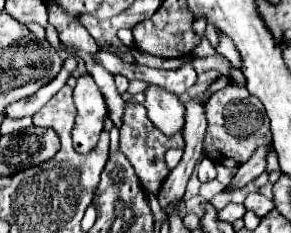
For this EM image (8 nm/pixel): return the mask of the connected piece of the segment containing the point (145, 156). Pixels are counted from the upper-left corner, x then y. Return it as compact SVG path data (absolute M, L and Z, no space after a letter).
M126 103L124 107L124 117L122 117L122 127L120 127L120 151L128 157L132 163L136 175L140 177L142 187L156 195L166 181L170 169L164 161L164 155L172 147L184 147L184 135L182 131L174 133L174 137L166 137L160 129L154 129L154 123L146 117L146 107L142 103Z

